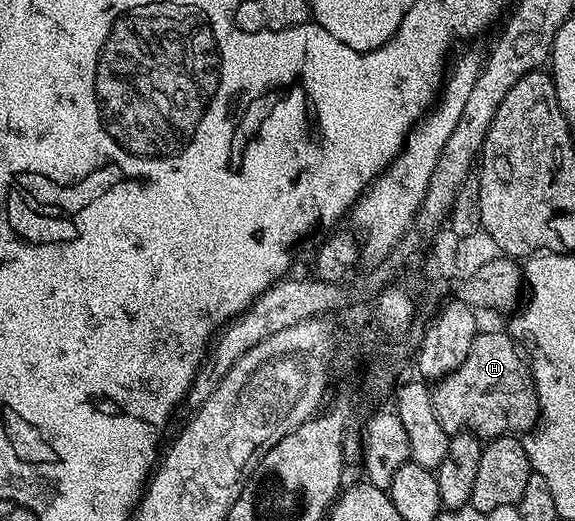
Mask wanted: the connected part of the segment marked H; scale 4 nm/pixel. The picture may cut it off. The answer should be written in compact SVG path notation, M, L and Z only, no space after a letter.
M478 331L463 364L451 374L436 381L431 388L433 409L439 418L439 426L443 426L445 432L456 434L466 431L482 438L492 438L506 434L525 434L538 423L541 407L533 385L533 374L522 349L520 352L517 348L520 348L518 341L514 340L508 331Z

